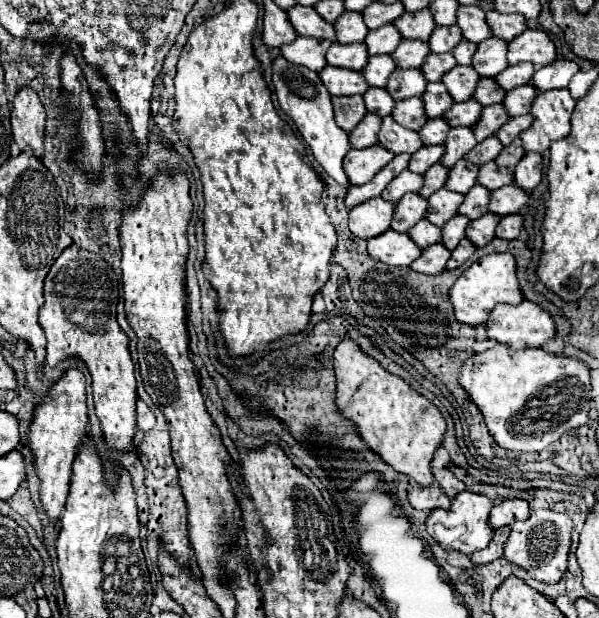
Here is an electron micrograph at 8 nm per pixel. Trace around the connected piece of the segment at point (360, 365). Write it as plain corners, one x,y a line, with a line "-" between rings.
343,339
335,349
335,379
335,407
357,427
367,449
377,453
397,473
407,475
421,487
429,487
433,481
431,459
445,433
445,419
439,409
415,393
401,377
387,373
351,339

